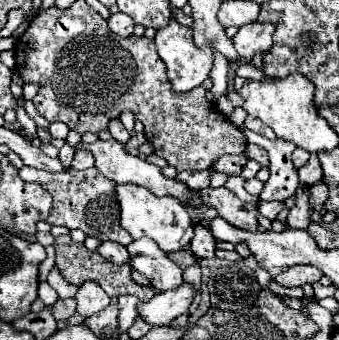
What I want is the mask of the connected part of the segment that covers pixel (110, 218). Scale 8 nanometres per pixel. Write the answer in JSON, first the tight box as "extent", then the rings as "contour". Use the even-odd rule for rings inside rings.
{"extent":[19,167,133,245],"contour":[[[23,167],[19,169],[23,181],[33,181],[43,185],[53,195],[53,209],[49,215],[51,225],[63,225],[67,229],[81,229],[89,237],[97,237],[101,241],[117,241],[121,245],[129,245],[133,237],[119,225],[119,203],[115,195],[115,183],[105,179],[95,167],[85,171],[63,171],[63,173],[49,173],[39,169]]]}

